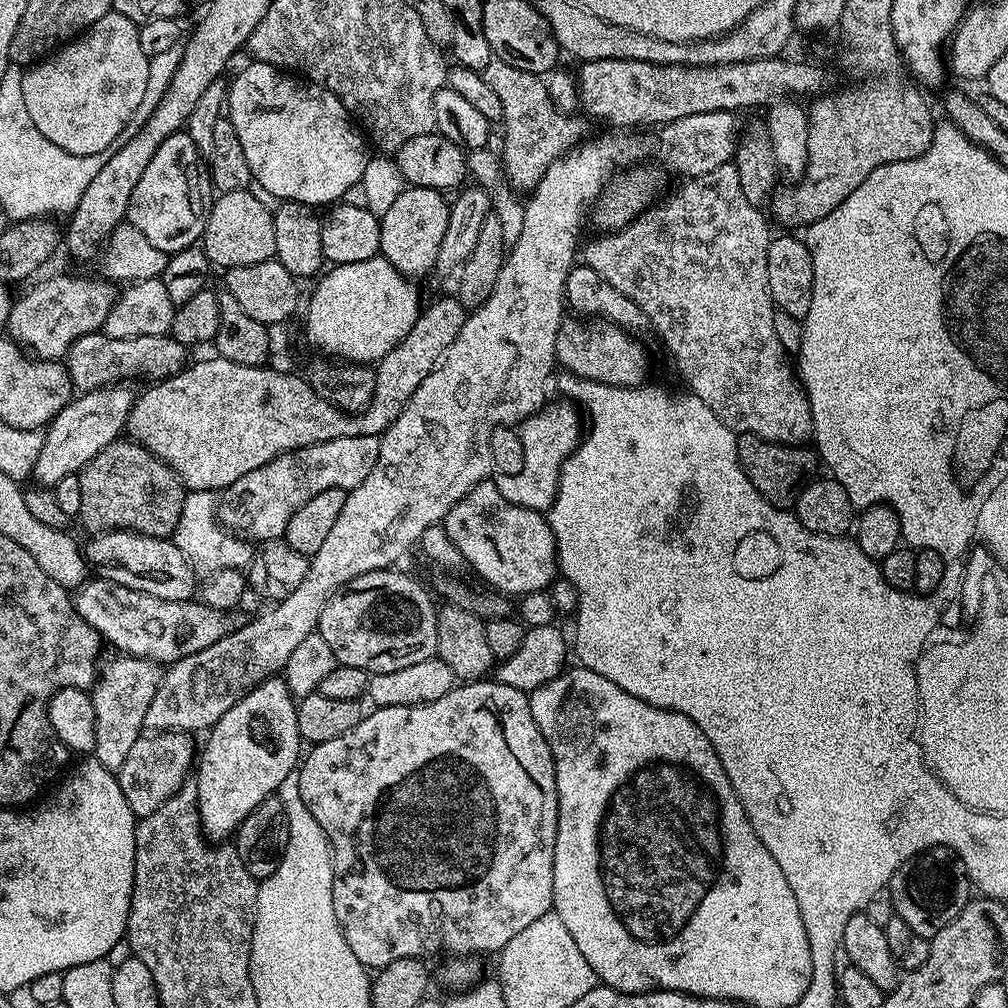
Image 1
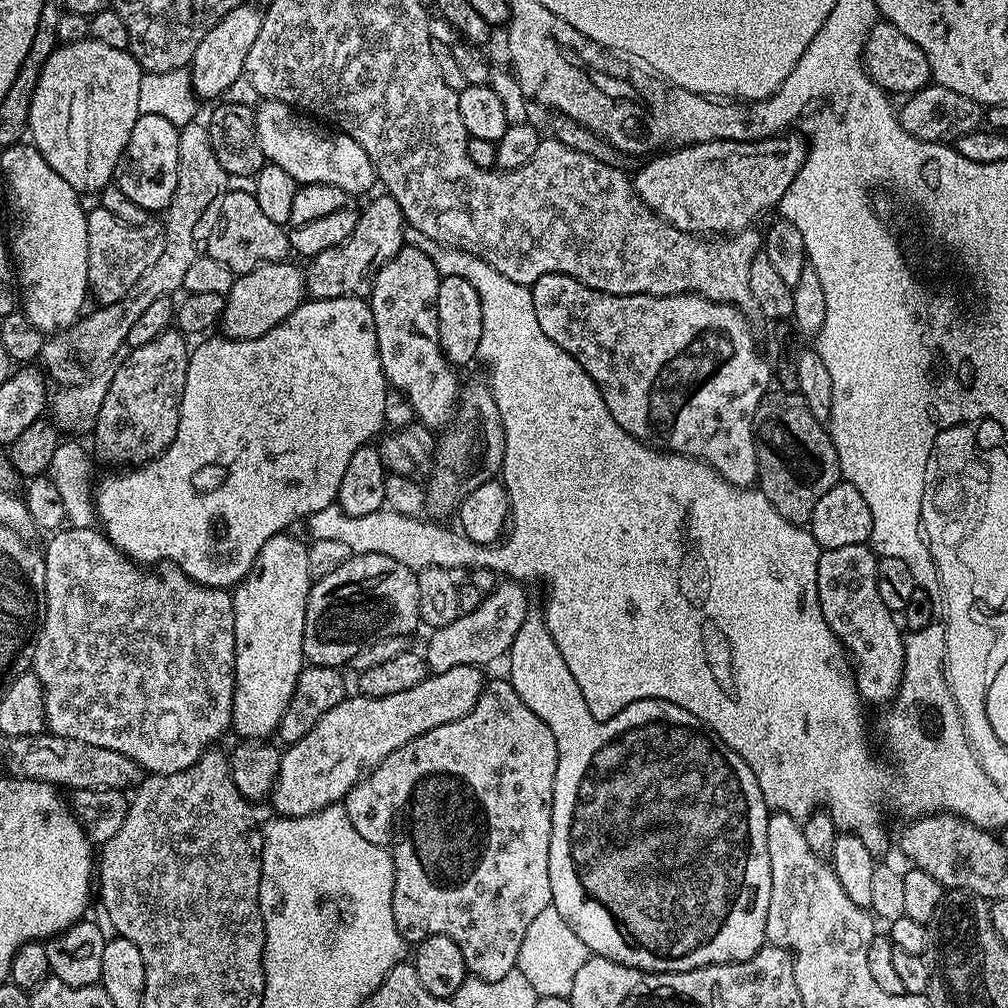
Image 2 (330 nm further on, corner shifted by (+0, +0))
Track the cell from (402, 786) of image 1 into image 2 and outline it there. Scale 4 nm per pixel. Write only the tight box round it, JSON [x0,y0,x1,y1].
[342,678,558,982]

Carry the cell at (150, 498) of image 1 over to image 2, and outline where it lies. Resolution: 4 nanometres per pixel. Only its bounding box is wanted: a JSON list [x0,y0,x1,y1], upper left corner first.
[94,330,190,466]

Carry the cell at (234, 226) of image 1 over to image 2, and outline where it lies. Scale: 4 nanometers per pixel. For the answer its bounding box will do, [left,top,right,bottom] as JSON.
[207,190,289,274]

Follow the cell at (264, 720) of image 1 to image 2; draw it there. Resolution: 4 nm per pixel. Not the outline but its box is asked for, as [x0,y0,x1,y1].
[231,534,314,742]

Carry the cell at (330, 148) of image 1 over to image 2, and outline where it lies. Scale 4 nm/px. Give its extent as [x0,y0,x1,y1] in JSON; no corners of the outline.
[256,100,377,194]

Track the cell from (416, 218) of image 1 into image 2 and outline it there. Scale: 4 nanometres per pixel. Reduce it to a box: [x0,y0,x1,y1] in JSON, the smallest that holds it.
[370,246,462,430]

